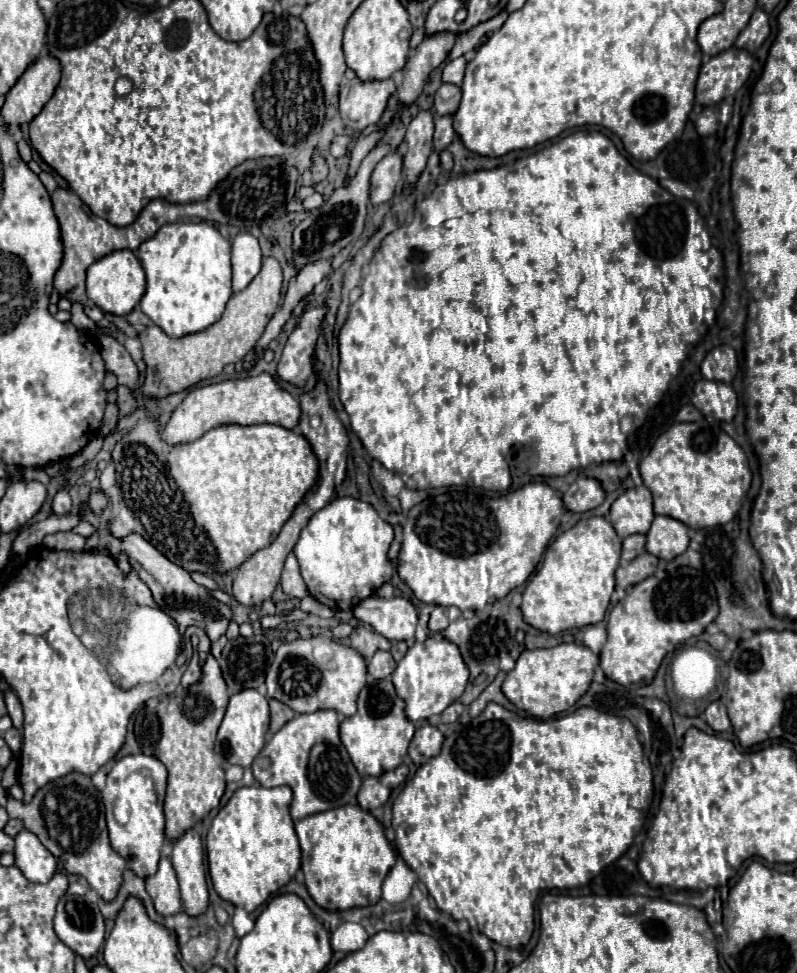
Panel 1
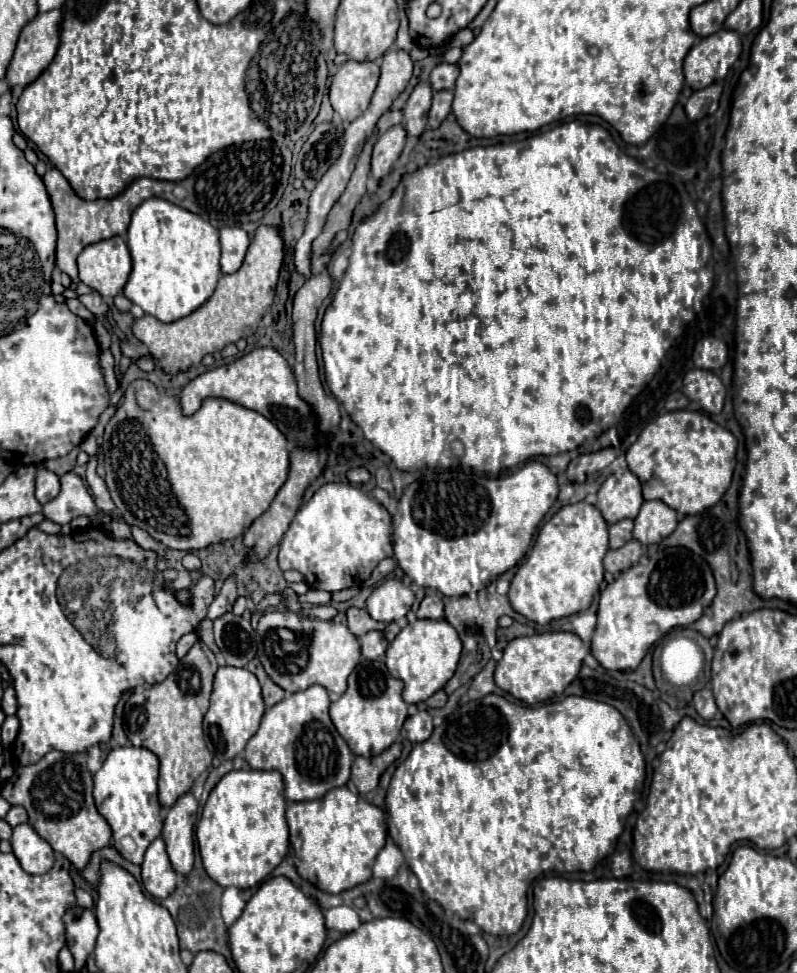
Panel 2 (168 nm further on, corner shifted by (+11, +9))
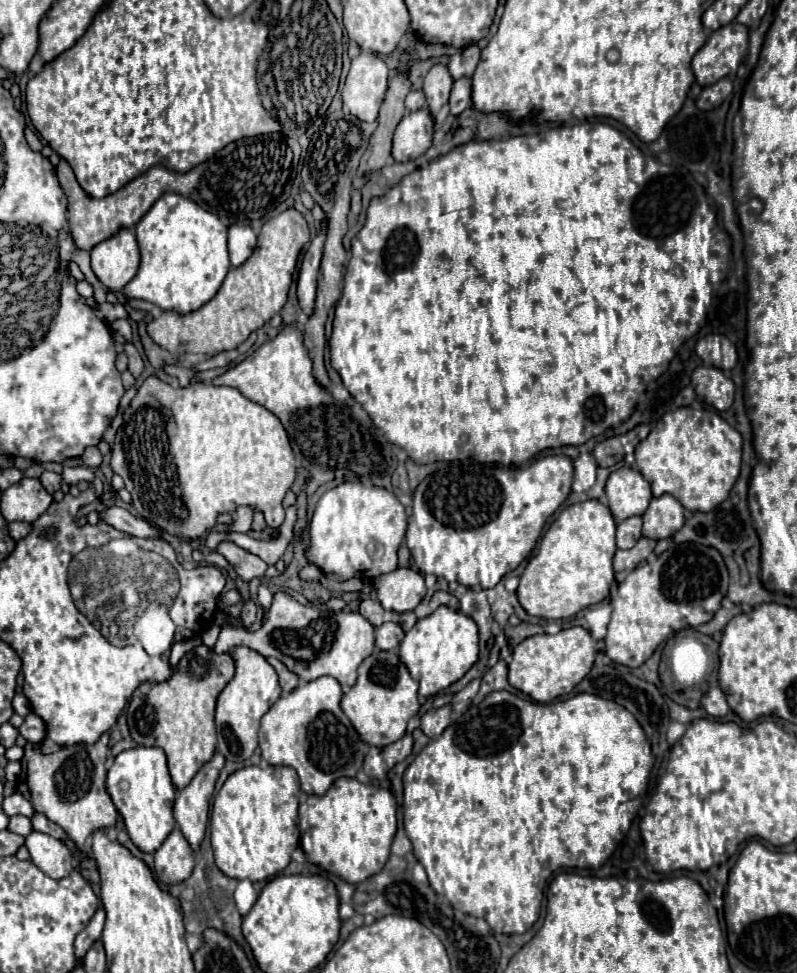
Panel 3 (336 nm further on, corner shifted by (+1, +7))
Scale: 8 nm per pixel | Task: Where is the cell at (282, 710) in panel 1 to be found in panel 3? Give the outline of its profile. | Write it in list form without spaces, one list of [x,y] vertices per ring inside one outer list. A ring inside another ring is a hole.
[[[269,657],[267,661],[269,661],[269,665],[271,665],[271,667],[277,671],[277,675],[279,675],[279,685],[281,685],[281,689],[283,689],[283,695],[289,695],[293,689],[299,687],[299,679],[297,679],[293,673],[287,673],[287,669],[283,669],[283,665],[279,665],[279,661],[275,661],[273,657]]]

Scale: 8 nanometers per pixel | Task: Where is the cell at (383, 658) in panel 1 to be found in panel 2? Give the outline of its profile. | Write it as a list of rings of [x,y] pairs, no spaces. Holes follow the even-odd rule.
[[[369,631],[369,633],[361,635],[359,643],[361,643],[363,657],[371,659],[371,661],[383,657],[385,651],[387,651],[387,645],[389,645],[387,639],[385,639],[385,635],[381,631]]]

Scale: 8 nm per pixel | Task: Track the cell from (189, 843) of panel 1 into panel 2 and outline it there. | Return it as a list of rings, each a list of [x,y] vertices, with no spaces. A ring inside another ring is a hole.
[[[193,793],[181,795],[175,805],[169,807],[163,839],[167,843],[167,853],[173,863],[173,869],[181,875],[187,875],[193,869],[193,829],[197,821],[197,799]]]

